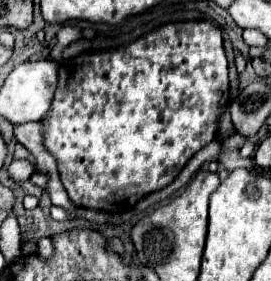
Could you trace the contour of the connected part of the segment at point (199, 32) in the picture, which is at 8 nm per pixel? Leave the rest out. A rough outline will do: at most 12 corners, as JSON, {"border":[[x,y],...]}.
{"border":[[221,31],[59,69],[45,147],[77,207],[173,183],[229,103]]}

